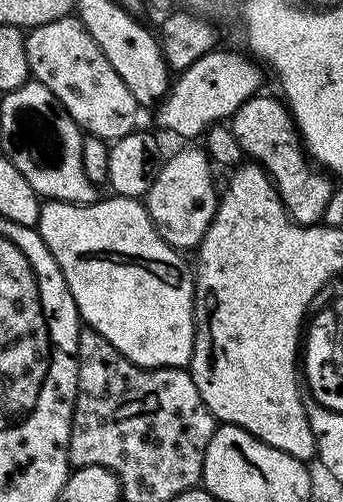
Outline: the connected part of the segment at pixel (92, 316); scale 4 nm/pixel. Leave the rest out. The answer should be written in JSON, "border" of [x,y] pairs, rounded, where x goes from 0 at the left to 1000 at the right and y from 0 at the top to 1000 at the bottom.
{"border":[[[347,390],[294,392],[265,406],[224,406],[219,402],[155,402],[131,400],[117,412],[117,446],[114,462],[122,478],[131,480],[134,492],[169,522],[172,534],[187,544],[192,566],[204,574],[204,590],[216,590],[216,606],[233,624],[233,639],[248,651],[274,661],[286,661],[367,717],[379,717],[405,729],[423,729],[429,737],[458,737],[487,729],[545,731],[560,719],[560,695],[566,693],[566,669],[571,667],[571,564],[566,560],[563,540],[536,524],[539,508],[522,498],[510,498],[472,470],[455,460],[455,448],[443,442],[443,432],[431,428],[431,412],[408,394],[353,394]]]}

